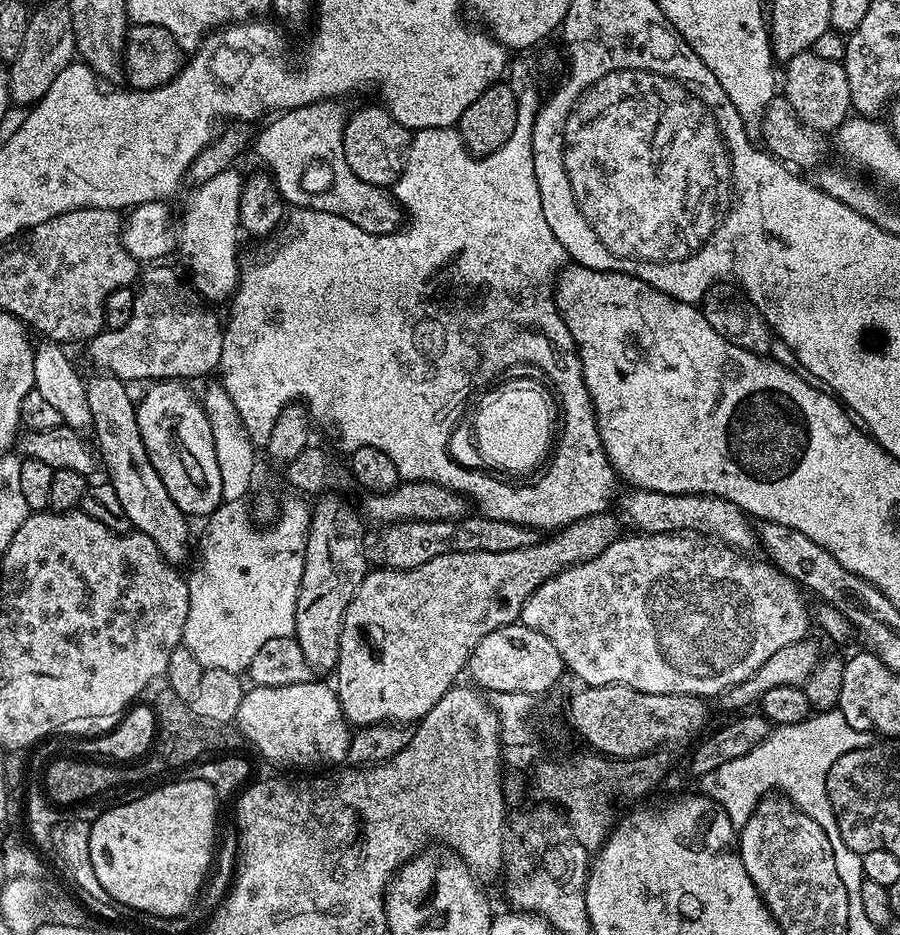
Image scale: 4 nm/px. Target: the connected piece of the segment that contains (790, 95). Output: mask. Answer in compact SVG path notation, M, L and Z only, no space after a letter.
M810 50L800 52L794 58L790 58L782 68L782 96L788 101L796 117L798 117L805 126L811 128L817 134L835 133L845 120L849 119L853 111L852 99L850 98L850 82L846 82L846 70L841 61L831 61L825 58L818 58Z

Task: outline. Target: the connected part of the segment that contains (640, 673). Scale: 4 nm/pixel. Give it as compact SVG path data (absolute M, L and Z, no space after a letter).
M653 532L651 534L621 535L598 558L590 558L581 564L572 564L562 569L556 576L551 576L546 582L538 586L526 598L520 611L519 623L527 628L538 630L556 644L558 654L564 660L564 667L569 673L573 672L581 681L581 685L597 688L607 684L621 684L646 694L682 694L683 696L698 696L701 698L719 697L730 686L738 682L746 682L766 658L771 658L782 646L790 646L790 642L805 639L808 628L808 612L796 593L797 585L771 563L755 564L752 560L743 560L741 553L735 548L725 546L720 542L707 544L707 539L697 538L684 532Z

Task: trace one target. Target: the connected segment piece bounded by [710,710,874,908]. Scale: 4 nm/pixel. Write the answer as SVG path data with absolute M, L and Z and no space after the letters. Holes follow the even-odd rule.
M839 710L821 712L813 715L800 724L782 724L773 727L760 744L756 744L745 756L734 758L716 769L711 777L712 789L710 795L724 813L732 819L733 825L742 826L752 815L758 797L752 793L752 784L756 788L781 788L783 795L800 811L805 812L826 834L830 842L830 850L834 854L834 866L838 870L838 878L842 878L842 886L848 891L848 904L856 904L862 908L862 870L861 853L850 850L842 842L842 834L838 834L836 819L832 808L828 804L828 791L826 790L826 775L821 774L821 764L825 769L834 766L842 754L850 754L850 750L866 748L873 743L871 732L859 732L842 718ZM807 776L817 776L816 784L812 780L804 780Z

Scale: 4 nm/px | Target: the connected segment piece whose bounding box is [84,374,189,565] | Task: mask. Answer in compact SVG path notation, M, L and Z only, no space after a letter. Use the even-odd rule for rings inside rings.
M111 374L88 376L84 389L86 402L92 415L91 429L96 432L95 445L102 468L108 471L107 483L118 490L118 498L126 509L126 518L130 518L135 531L146 534L158 546L165 560L179 565L180 560L188 556L188 524L184 511L170 498L162 478L148 461L148 455L142 442L142 434L136 421L136 404L134 396L128 393L129 385ZM100 446L100 448L99 448Z

